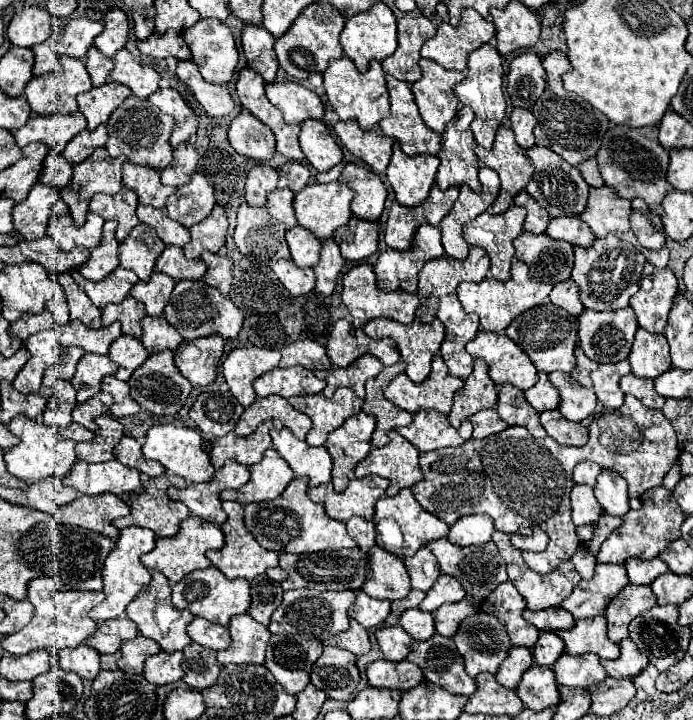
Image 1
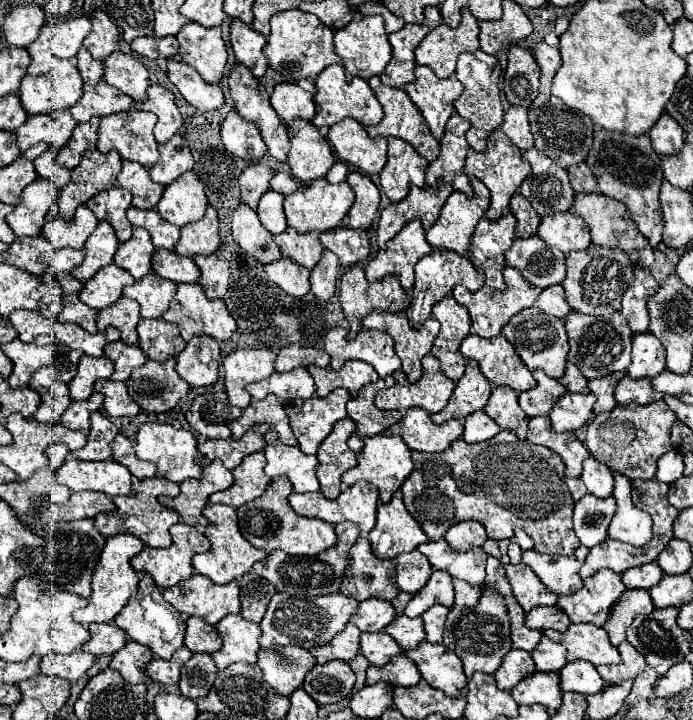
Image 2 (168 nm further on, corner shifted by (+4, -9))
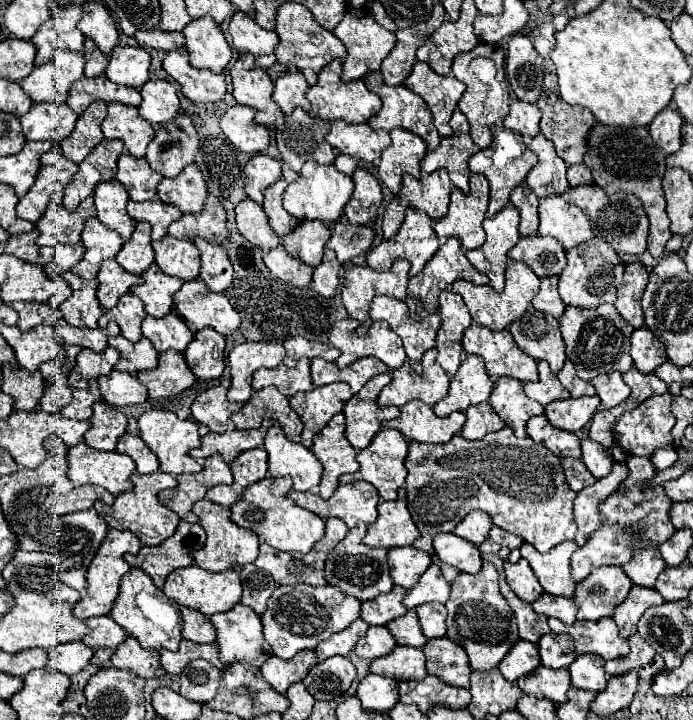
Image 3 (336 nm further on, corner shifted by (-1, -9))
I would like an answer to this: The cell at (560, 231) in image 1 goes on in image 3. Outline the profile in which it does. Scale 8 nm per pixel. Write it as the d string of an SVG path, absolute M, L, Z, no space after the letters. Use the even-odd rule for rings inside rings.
M559 195L539 199L539 221L541 221L539 223L539 235L555 237L563 245L565 251L569 251L571 247L577 247L577 245L581 245L581 243L595 237L587 215L583 211L579 211L575 205L567 205Z

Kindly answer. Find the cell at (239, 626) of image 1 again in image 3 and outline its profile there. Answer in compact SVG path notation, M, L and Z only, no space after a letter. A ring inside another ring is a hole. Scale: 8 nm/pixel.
M239 603L231 611L215 613L209 619L211 619L211 623L217 629L219 661L223 665L229 665L229 663L247 663L251 667L261 667L271 657L271 649L267 647L267 641L265 641L263 631L261 631L261 617L255 615L255 611L251 611L249 607Z

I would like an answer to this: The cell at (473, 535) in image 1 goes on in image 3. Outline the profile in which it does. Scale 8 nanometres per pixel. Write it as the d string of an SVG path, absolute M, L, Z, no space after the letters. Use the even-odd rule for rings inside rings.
M473 511L455 527L453 533L471 541L473 545L481 545L487 539L491 527L493 527L493 523L491 523L491 517L487 513Z

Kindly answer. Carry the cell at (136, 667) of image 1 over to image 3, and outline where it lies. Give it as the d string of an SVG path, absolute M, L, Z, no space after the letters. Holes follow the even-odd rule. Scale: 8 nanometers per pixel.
M127 637L111 657L111 665L123 671L131 671L141 679L163 677L159 665L159 653L155 649L143 649L135 637Z

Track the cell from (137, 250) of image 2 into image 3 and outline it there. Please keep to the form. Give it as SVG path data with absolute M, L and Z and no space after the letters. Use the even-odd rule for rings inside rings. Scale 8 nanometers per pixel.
M137 223L131 239L123 243L123 247L117 253L115 261L127 273L141 275L143 271L147 271L151 267L151 263L155 263L155 255L153 253L155 251L151 247L151 227L147 223Z

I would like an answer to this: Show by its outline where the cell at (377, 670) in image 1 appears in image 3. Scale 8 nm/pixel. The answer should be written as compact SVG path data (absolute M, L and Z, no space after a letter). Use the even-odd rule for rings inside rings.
M395 647L391 655L375 659L369 671L397 681L421 681L427 675L425 655L417 647Z

